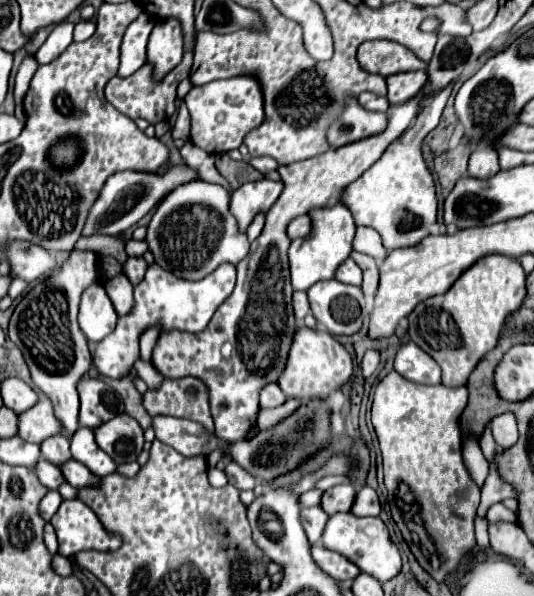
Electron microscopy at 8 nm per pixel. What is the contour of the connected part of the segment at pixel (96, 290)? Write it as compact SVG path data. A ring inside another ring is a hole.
M92 285L84 291L80 301L80 329L88 337L88 341L102 341L106 335L110 335L116 327L116 311L112 307L112 301L108 299L102 285Z

